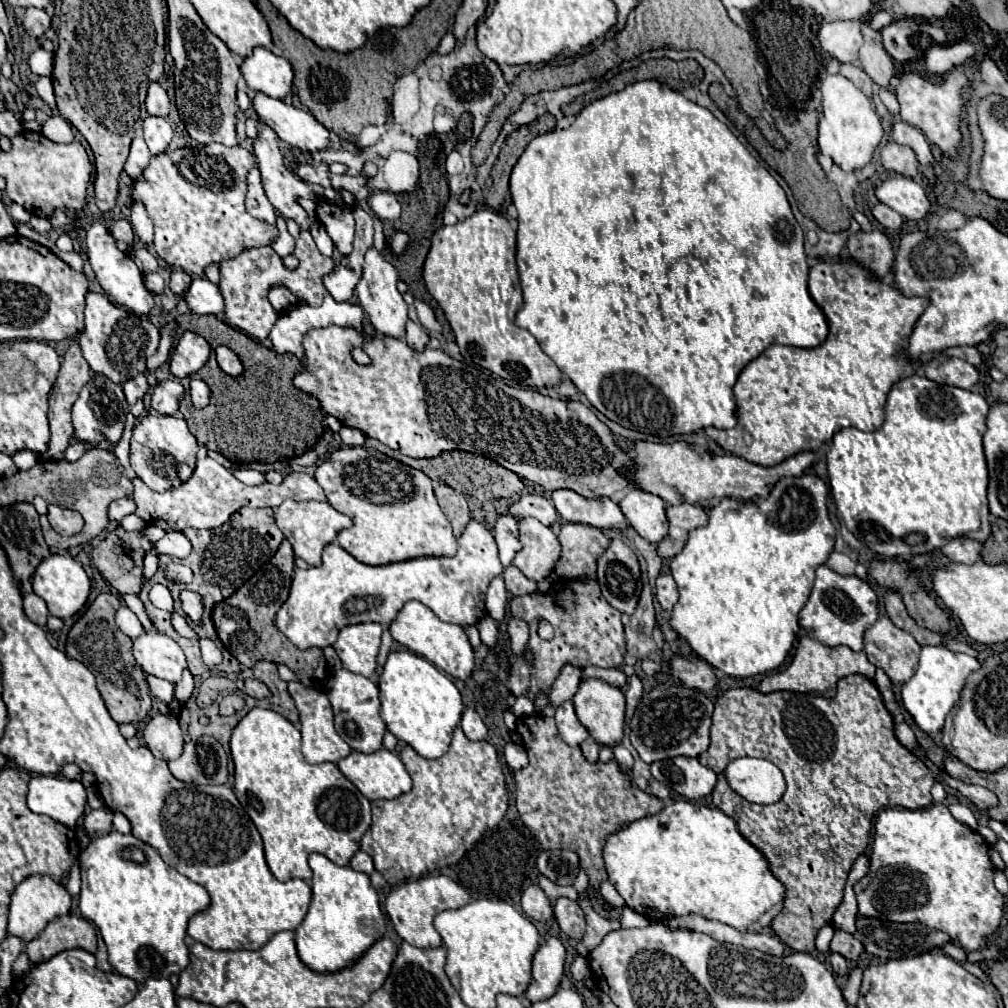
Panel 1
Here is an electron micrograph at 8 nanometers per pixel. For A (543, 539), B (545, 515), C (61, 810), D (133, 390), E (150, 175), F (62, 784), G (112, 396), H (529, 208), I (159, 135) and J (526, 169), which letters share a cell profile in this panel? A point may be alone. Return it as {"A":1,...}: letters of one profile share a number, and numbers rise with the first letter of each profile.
{"A":1,"B":2,"C":3,"D":4,"E":5,"F":3,"G":6,"H":7,"I":8,"J":7}

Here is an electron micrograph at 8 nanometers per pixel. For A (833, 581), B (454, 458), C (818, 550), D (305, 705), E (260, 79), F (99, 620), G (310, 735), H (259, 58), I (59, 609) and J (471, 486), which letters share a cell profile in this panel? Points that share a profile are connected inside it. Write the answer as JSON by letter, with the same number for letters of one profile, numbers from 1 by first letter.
{"A":1,"B":2,"C":3,"D":4,"E":5,"F":6,"G":4,"H":5,"I":7,"J":2}

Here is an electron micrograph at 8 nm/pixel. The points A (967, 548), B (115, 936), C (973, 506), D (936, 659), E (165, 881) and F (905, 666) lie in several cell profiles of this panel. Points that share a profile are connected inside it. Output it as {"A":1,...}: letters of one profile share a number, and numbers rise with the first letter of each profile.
{"A":1,"B":2,"C":3,"D":4,"E":2,"F":5}

